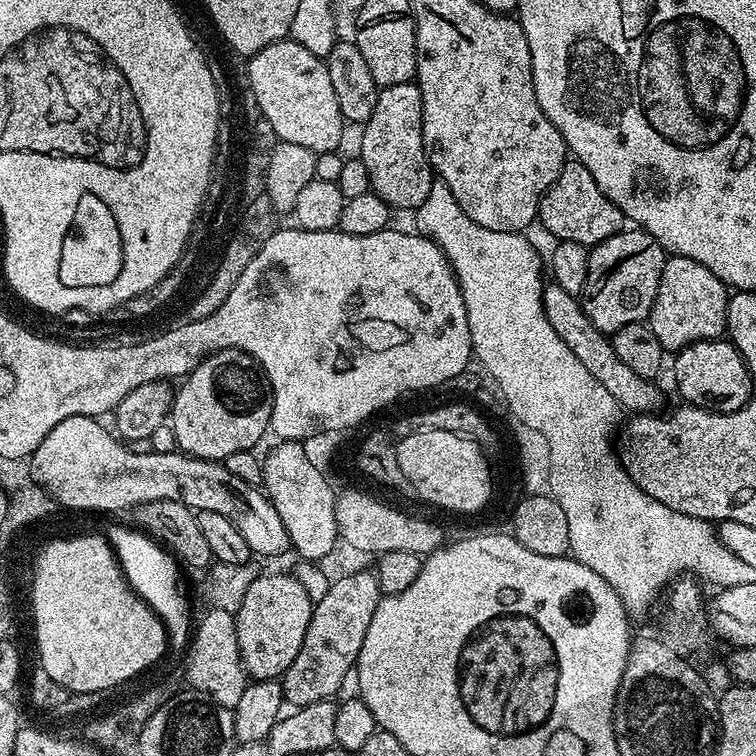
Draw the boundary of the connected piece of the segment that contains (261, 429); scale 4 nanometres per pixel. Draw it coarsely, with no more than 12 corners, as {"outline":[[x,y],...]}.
{"outline":[[237,348],[183,377],[179,451],[223,462],[270,432],[272,390]]}

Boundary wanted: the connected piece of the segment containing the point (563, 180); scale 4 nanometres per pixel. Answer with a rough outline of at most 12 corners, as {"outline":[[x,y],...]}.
{"outline":[[575,158],[540,200],[557,241],[595,246],[625,231],[622,210]]}

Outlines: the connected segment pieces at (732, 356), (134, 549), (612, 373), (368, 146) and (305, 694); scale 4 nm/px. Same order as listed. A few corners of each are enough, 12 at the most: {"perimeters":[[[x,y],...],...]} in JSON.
{"perimeters":[[[731,339],[675,353],[685,405],[736,412],[754,382]],[[143,531],[106,539],[125,580],[163,622],[167,643],[190,644],[177,561]],[[544,285],[542,306],[574,358],[621,409],[656,414],[664,396],[614,354],[583,303]],[[416,83],[380,88],[358,155],[393,210],[426,202],[434,173]],[[348,572],[315,601],[284,698],[331,700],[349,679],[381,598]]]}

